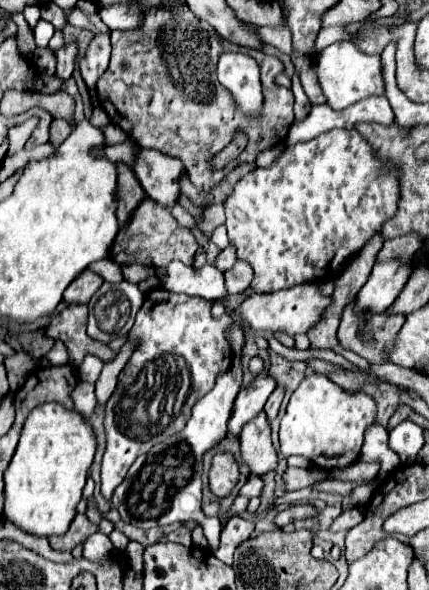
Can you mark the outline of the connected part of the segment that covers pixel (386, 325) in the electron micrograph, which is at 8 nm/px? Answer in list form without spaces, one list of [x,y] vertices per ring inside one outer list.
[[[353,305],[343,311],[343,319],[339,325],[339,345],[349,349],[369,363],[377,365],[387,361],[391,353],[397,333],[405,321],[403,315],[353,315]]]

